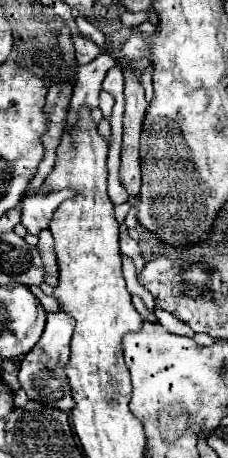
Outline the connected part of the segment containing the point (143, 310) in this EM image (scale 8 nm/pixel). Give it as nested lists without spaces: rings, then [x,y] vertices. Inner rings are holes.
[[[132,295],[131,299],[134,307],[136,308],[138,313],[140,313],[144,321],[158,323],[153,310],[148,310],[140,297]]]

